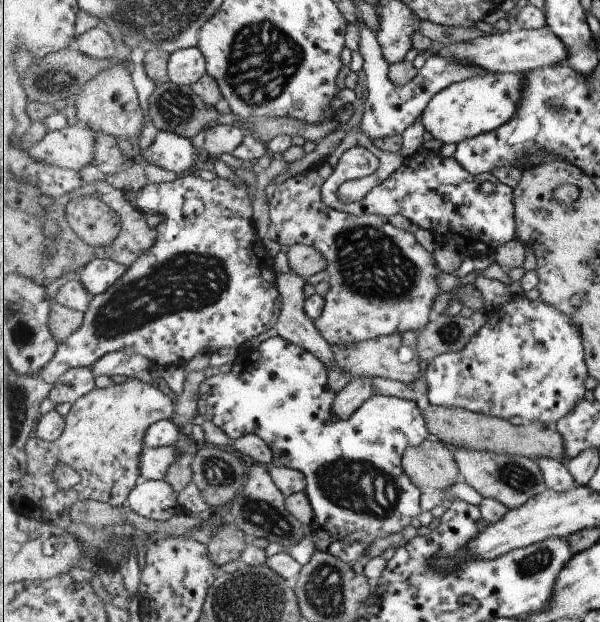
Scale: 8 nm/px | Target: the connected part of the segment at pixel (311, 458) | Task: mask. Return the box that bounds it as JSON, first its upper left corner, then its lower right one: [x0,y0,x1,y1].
[198,334,433,564]

